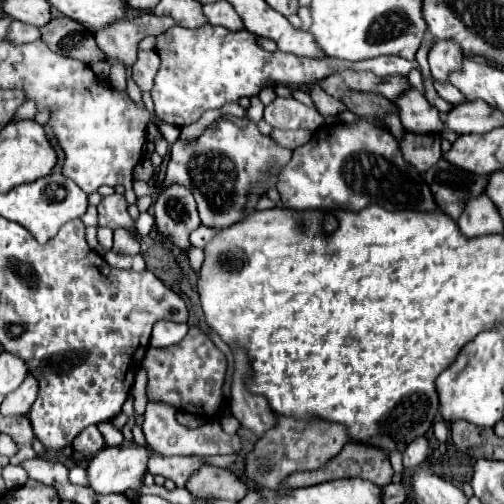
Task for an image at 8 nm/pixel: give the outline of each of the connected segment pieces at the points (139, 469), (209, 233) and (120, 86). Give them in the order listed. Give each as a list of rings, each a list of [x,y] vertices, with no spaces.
[[[124,442],[120,448],[104,448],[88,462],[88,488],[96,494],[136,488],[146,472],[146,460],[146,448],[134,442]]]
[[[200,226],[200,228],[196,228],[196,230],[190,234],[189,240],[194,244],[194,246],[204,248],[204,246],[206,246],[214,236],[216,236],[216,232],[218,232],[218,230],[214,230],[214,228]]]
[[[110,62],[110,64],[112,64],[110,82],[118,92],[126,92],[126,68],[120,62]]]

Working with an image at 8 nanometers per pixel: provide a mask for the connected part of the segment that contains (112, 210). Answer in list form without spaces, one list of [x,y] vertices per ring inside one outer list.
[[[112,194],[112,196],[104,196],[102,200],[100,200],[100,204],[98,204],[98,218],[100,218],[100,226],[108,226],[108,228],[120,228],[120,226],[124,226],[124,228],[130,228],[132,232],[134,232],[134,228],[132,228],[132,218],[128,216],[128,210],[126,210],[126,200],[124,200],[124,196],[120,196],[120,194]]]

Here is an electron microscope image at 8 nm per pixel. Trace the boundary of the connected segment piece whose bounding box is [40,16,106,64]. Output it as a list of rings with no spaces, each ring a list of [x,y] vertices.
[[[66,16],[52,18],[46,26],[40,28],[40,32],[42,32],[42,40],[56,54],[76,58],[84,64],[106,60],[104,52],[94,42],[94,34],[90,34],[90,30],[86,30],[82,24]]]

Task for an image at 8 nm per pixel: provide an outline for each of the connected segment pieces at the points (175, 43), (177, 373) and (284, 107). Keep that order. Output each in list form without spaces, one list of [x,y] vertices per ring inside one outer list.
[[[172,26],[156,38],[156,52],[162,58],[162,66],[154,78],[152,100],[156,114],[172,126],[190,126],[206,110],[224,108],[240,98],[256,96],[264,80],[276,84],[310,84],[330,76],[336,70],[370,70],[378,76],[402,74],[408,76],[411,70],[420,66],[416,60],[409,61],[400,56],[380,56],[358,62],[342,62],[338,58],[302,58],[286,52],[266,52],[258,46],[256,34],[248,30],[226,30],[224,26],[200,26],[194,30]]]
[[[190,328],[186,338],[176,346],[148,348],[142,364],[148,370],[146,394],[150,400],[168,402],[180,412],[190,412],[202,418],[216,418],[224,408],[226,400],[222,384],[226,374],[226,356],[200,328]]]
[[[276,98],[270,106],[264,108],[264,120],[272,128],[280,130],[296,130],[296,128],[320,128],[324,118],[316,108],[306,106],[294,98]]]

